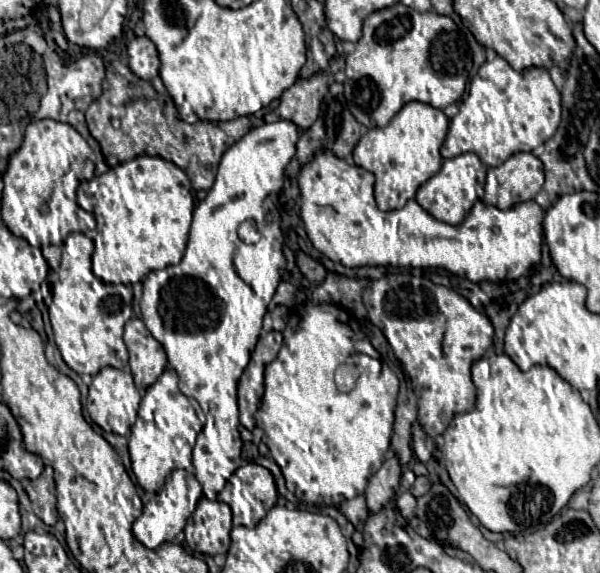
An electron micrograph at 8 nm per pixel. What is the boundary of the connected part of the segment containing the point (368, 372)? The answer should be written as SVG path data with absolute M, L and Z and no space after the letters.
M306 304L306 306L302 306L302 308L298 308L290 314L290 320L288 320L286 330L284 330L284 344L282 344L276 360L270 362L266 366L266 372L264 372L266 390L264 390L262 406L256 414L256 420L258 420L258 427L264 432L262 442L268 446L269 455L278 464L284 478L286 478L286 488L298 500L314 502L314 504L340 504L344 500L352 500L352 498L364 494L370 476L380 470L380 466L384 462L384 456L388 452L388 446L390 446L390 434L392 434L392 424L394 424L394 408L396 408L396 402L398 402L399 385L400 381L396 378L394 370L386 362L382 362L380 354L372 348L372 344L364 338L364 334L358 334L358 330L354 330L352 316L346 310L342 310L340 306L326 306L326 304L312 306L312 304Z

